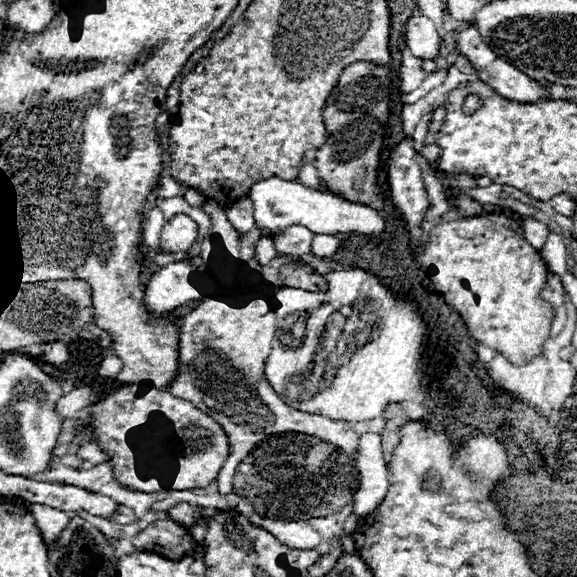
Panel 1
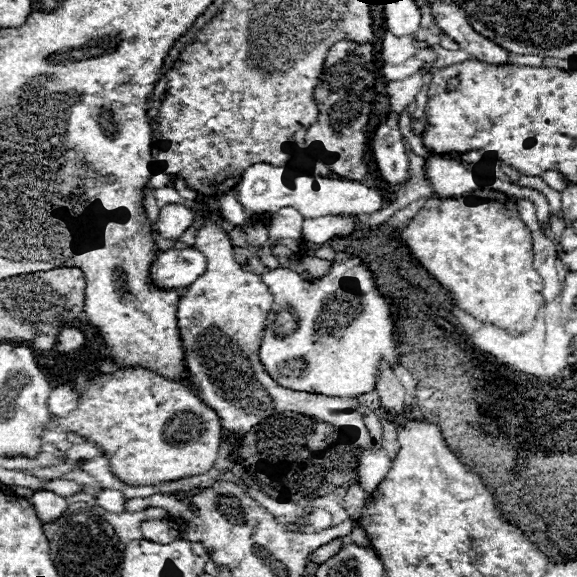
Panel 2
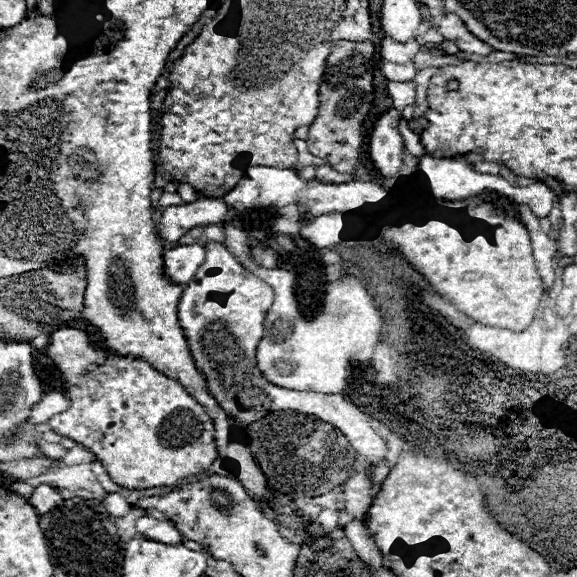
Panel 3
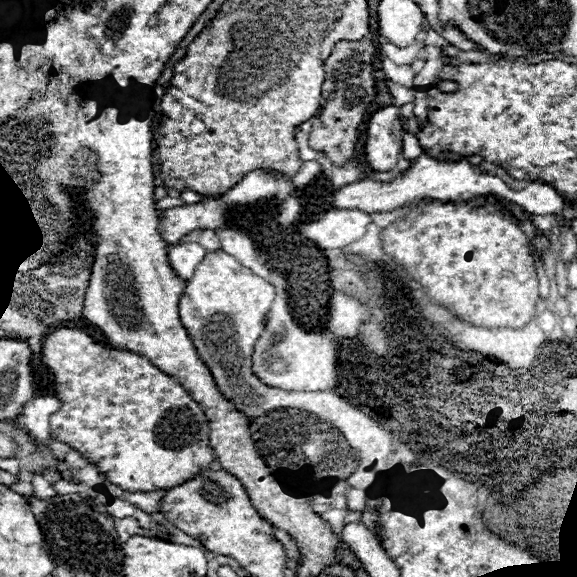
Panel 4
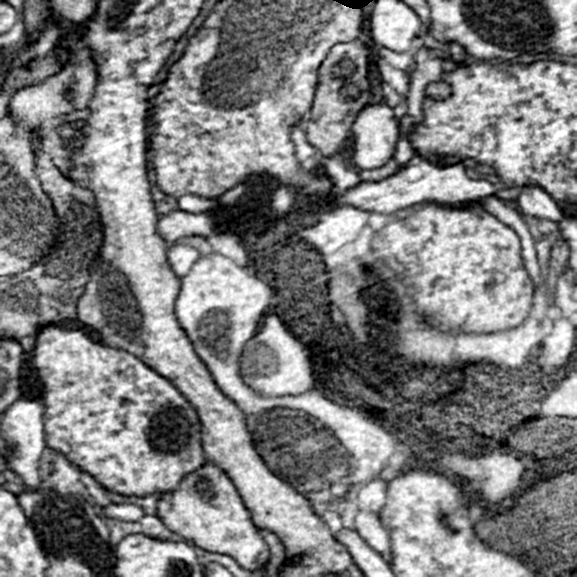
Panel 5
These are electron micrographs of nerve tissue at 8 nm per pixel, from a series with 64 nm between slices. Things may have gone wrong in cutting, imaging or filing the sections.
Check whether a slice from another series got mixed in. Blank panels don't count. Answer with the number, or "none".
none

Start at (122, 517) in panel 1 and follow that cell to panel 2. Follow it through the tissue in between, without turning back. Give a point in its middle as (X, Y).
(269, 563)

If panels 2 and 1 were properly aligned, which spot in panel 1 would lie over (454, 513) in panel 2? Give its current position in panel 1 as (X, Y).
(451, 538)

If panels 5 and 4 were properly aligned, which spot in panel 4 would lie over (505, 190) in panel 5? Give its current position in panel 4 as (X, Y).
(510, 188)

